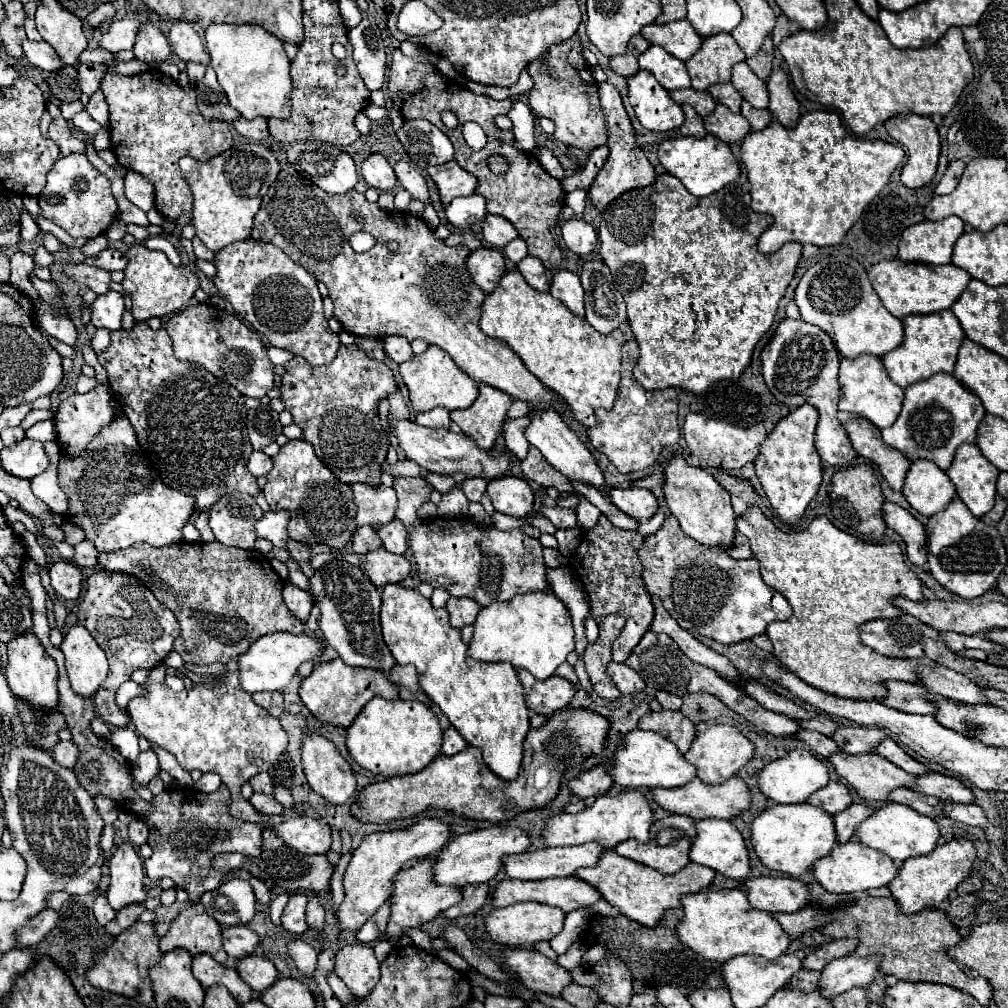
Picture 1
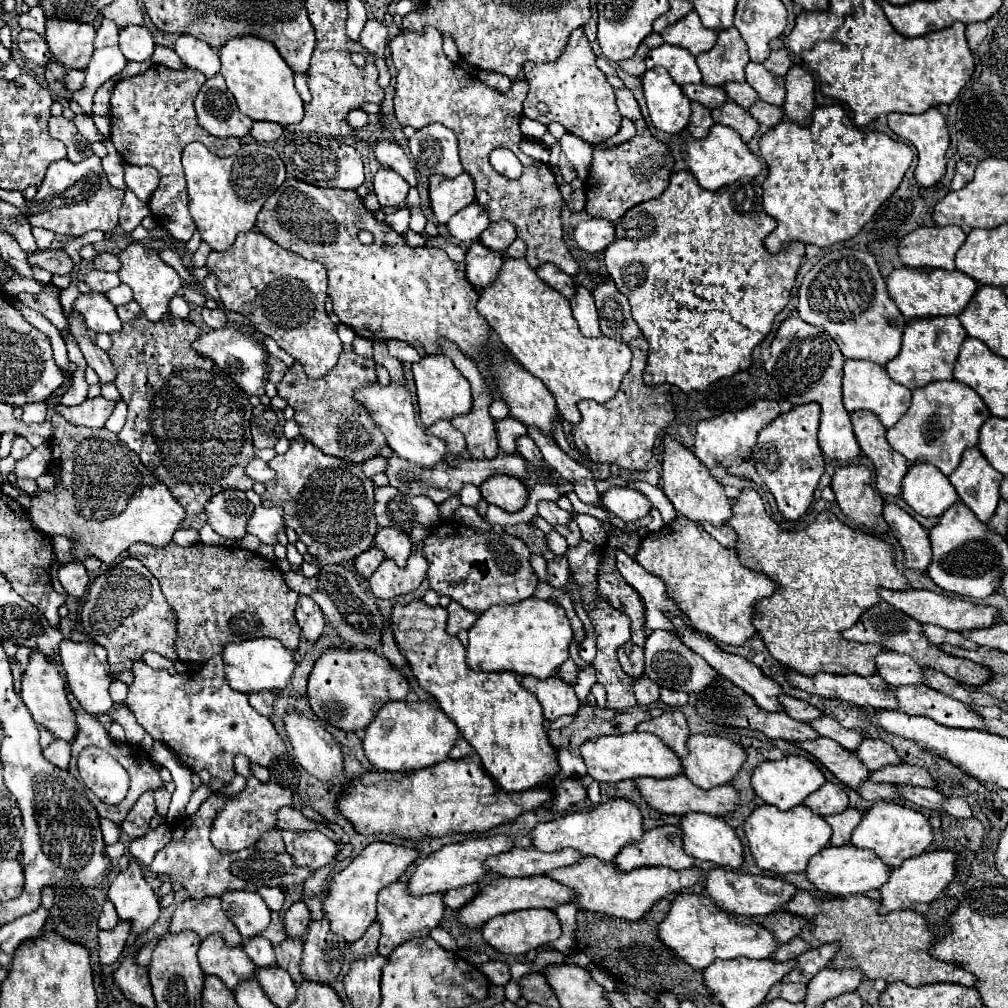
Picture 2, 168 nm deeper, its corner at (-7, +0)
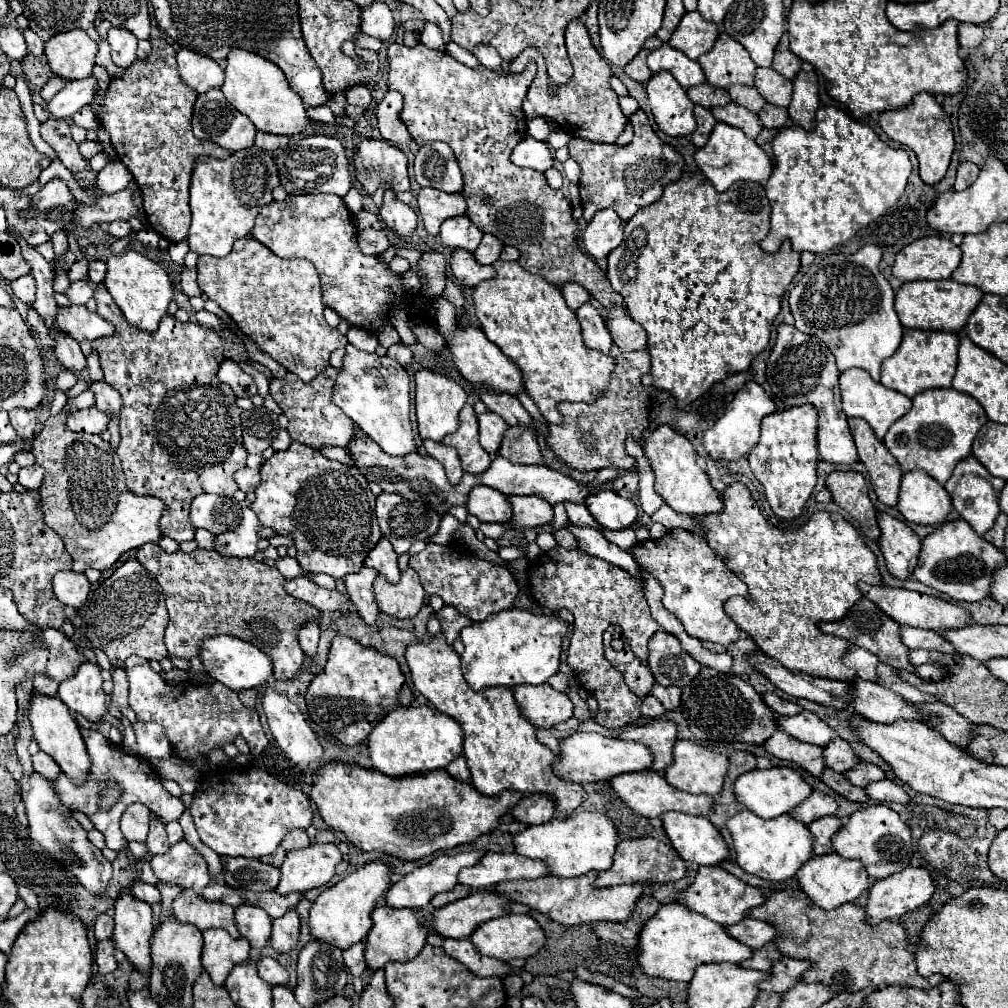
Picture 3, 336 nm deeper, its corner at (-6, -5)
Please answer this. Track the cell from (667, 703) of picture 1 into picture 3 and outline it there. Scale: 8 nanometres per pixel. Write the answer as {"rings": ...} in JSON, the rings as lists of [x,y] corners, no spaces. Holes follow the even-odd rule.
{"rings":[[[654,684],[654,688],[652,688],[652,696],[656,696],[666,710],[676,710],[680,706],[680,694],[682,694],[682,690],[674,688],[674,686],[664,688],[660,684]]]}

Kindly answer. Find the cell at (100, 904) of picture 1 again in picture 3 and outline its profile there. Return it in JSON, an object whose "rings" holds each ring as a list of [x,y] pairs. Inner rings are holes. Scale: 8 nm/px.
{"rings":[[[108,912],[100,914],[96,924],[94,924],[94,936],[96,940],[106,940],[106,938],[112,938],[112,932],[114,932],[114,920]]]}

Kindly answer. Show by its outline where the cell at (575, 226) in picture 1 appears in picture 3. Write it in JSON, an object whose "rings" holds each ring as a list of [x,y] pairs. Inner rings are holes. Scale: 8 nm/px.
{"rings":[[[610,208],[600,210],[584,230],[584,248],[594,258],[606,258],[622,242],[624,222]]]}

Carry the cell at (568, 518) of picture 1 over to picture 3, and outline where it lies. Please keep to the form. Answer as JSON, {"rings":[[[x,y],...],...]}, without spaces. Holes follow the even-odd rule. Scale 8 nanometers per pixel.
{"rings":[[[510,496],[512,502],[512,526],[534,528],[550,524],[554,518],[552,506],[538,496]]]}

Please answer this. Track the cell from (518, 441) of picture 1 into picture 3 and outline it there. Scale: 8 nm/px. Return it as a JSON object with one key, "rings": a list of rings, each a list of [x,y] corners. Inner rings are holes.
{"rings":[[[486,412],[478,416],[480,424],[480,444],[488,454],[496,454],[502,446],[502,436],[508,428],[508,424],[494,412]]]}

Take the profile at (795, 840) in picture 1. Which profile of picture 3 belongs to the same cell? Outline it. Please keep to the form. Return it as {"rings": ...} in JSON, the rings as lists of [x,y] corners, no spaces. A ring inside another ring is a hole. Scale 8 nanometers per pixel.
{"rings":[[[742,810],[728,820],[728,830],[734,838],[738,866],[748,874],[760,876],[764,880],[786,882],[794,878],[802,864],[814,856],[814,836],[810,836],[806,824],[790,818],[790,814],[782,814],[772,820],[762,820],[760,816],[754,816],[750,810]]]}

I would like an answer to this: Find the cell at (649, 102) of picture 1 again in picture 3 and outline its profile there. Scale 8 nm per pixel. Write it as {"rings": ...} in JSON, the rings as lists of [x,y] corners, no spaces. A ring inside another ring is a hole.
{"rings":[[[666,70],[654,74],[646,84],[650,108],[658,128],[668,136],[688,136],[696,128],[686,90]]]}

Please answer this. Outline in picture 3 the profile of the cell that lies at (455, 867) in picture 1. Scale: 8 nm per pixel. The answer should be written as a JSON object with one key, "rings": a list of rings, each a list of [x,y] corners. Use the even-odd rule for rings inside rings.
{"rings":[[[466,850],[458,854],[440,854],[432,862],[416,868],[414,872],[406,874],[400,882],[392,884],[386,892],[386,904],[392,908],[424,908],[430,904],[430,900],[440,892],[450,892],[458,884],[458,872],[466,866],[478,864],[478,860],[484,856],[486,850]]]}

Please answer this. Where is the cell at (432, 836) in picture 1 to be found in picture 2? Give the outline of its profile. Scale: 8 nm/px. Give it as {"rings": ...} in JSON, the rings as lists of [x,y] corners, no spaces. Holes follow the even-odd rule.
{"rings":[[[375,841],[375,843],[367,845],[343,871],[339,871],[331,879],[329,891],[323,897],[323,911],[325,911],[325,917],[331,925],[331,931],[343,935],[349,943],[357,941],[377,917],[377,909],[375,909],[377,893],[383,887],[397,881],[399,875],[415,859],[417,859],[417,851],[401,847],[401,845],[381,843],[381,841]]]}

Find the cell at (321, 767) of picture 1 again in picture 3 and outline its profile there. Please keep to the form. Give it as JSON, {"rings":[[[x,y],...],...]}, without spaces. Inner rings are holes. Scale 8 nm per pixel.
{"rings":[[[272,688],[264,690],[262,704],[276,744],[294,764],[306,768],[322,758],[324,748],[296,704]]]}

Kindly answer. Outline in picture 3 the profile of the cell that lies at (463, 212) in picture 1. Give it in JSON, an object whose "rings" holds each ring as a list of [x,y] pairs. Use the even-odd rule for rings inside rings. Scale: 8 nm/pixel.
{"rings":[[[462,214],[442,222],[440,238],[450,248],[464,248],[474,252],[482,240],[482,232],[466,214]]]}

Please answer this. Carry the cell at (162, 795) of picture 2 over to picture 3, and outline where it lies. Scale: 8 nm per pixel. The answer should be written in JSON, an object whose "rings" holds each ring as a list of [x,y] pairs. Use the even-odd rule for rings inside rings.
{"rings":[[[154,816],[150,820],[150,834],[148,834],[148,850],[150,850],[150,856],[154,854],[164,854],[170,850],[170,844],[168,844],[168,838],[166,838],[166,824],[160,820],[160,816]]]}

